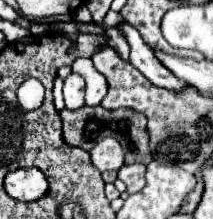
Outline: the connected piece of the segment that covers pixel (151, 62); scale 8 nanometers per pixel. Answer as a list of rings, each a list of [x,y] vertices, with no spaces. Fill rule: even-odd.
[[[122,21],[120,25],[116,25],[118,31],[122,31],[122,35],[126,37],[128,45],[130,45],[130,63],[142,73],[146,75],[154,85],[170,89],[170,91],[180,91],[182,87],[186,87],[184,81],[180,81],[178,77],[172,75],[172,71],[168,71],[154,55],[154,51],[142,41],[140,33],[136,31],[136,27],[132,27],[130,23]]]

